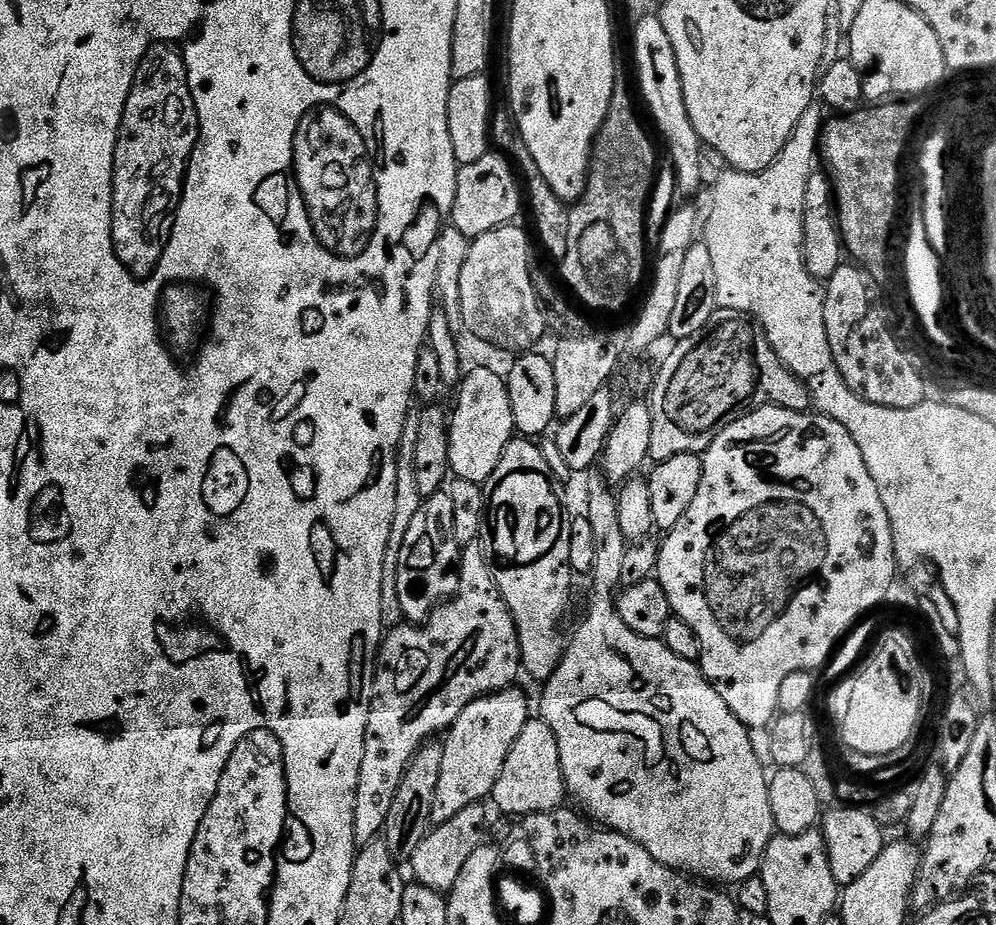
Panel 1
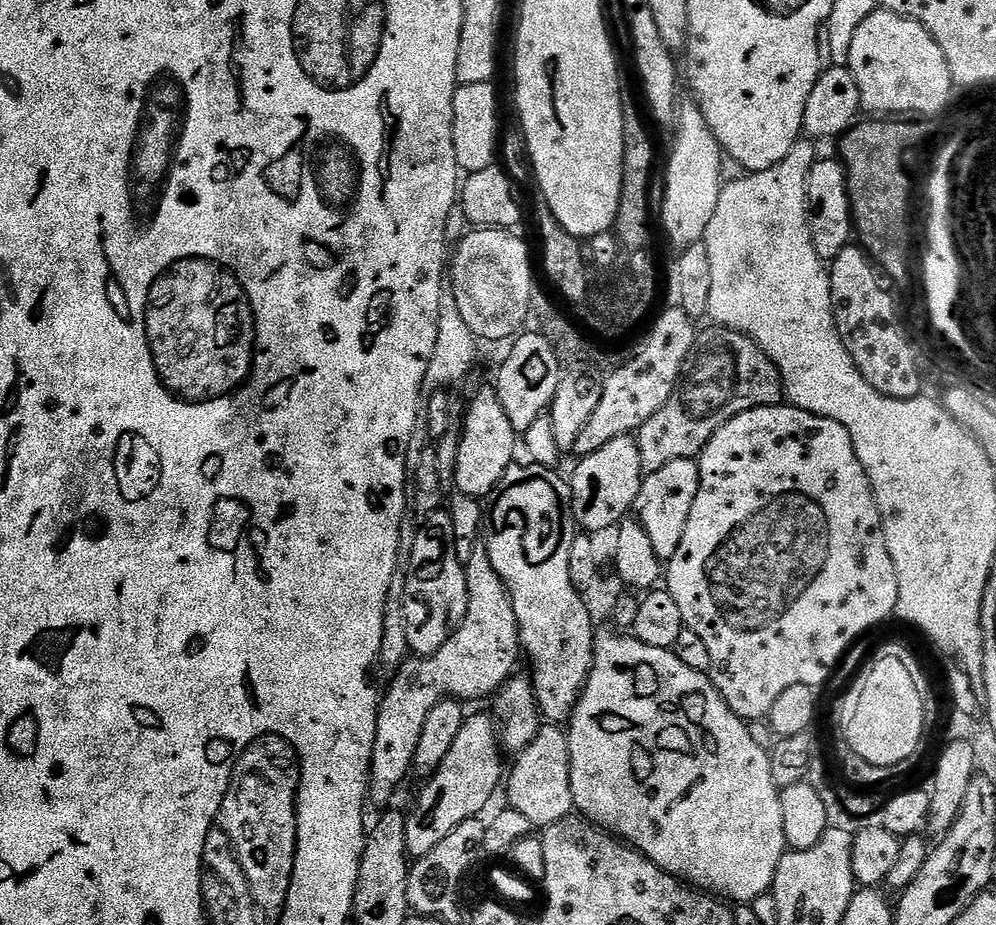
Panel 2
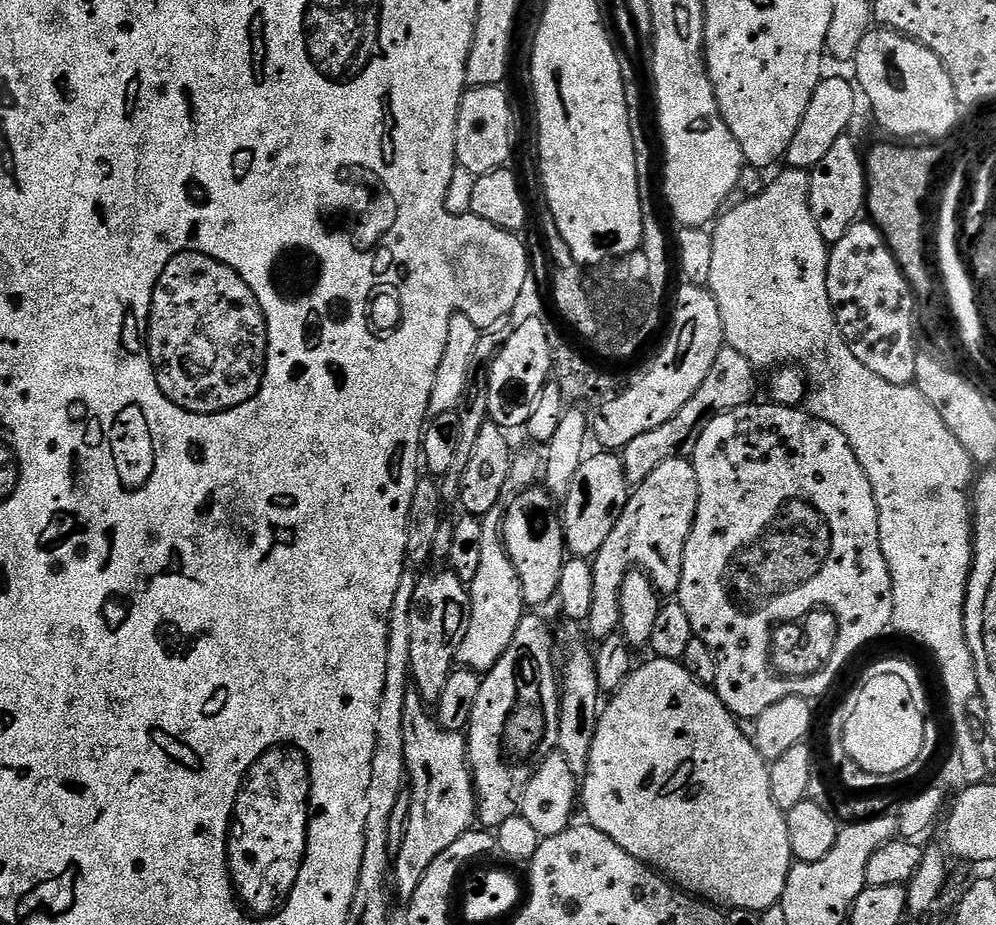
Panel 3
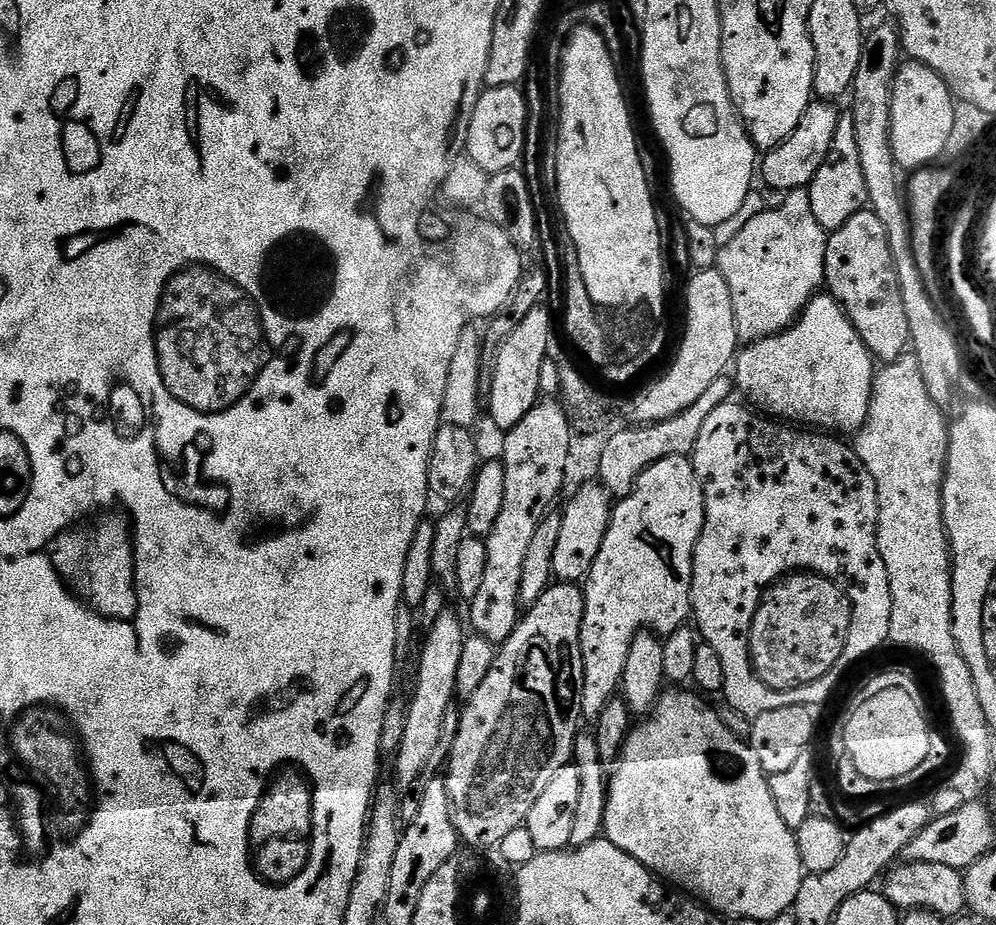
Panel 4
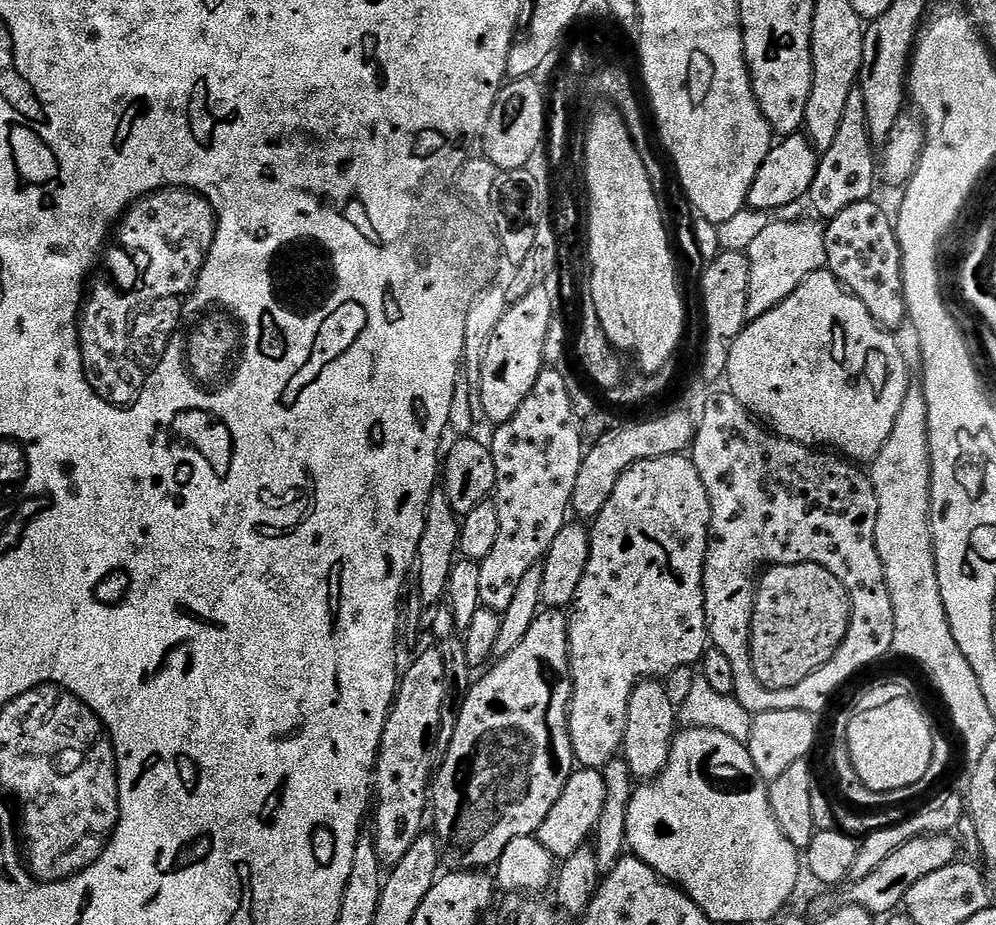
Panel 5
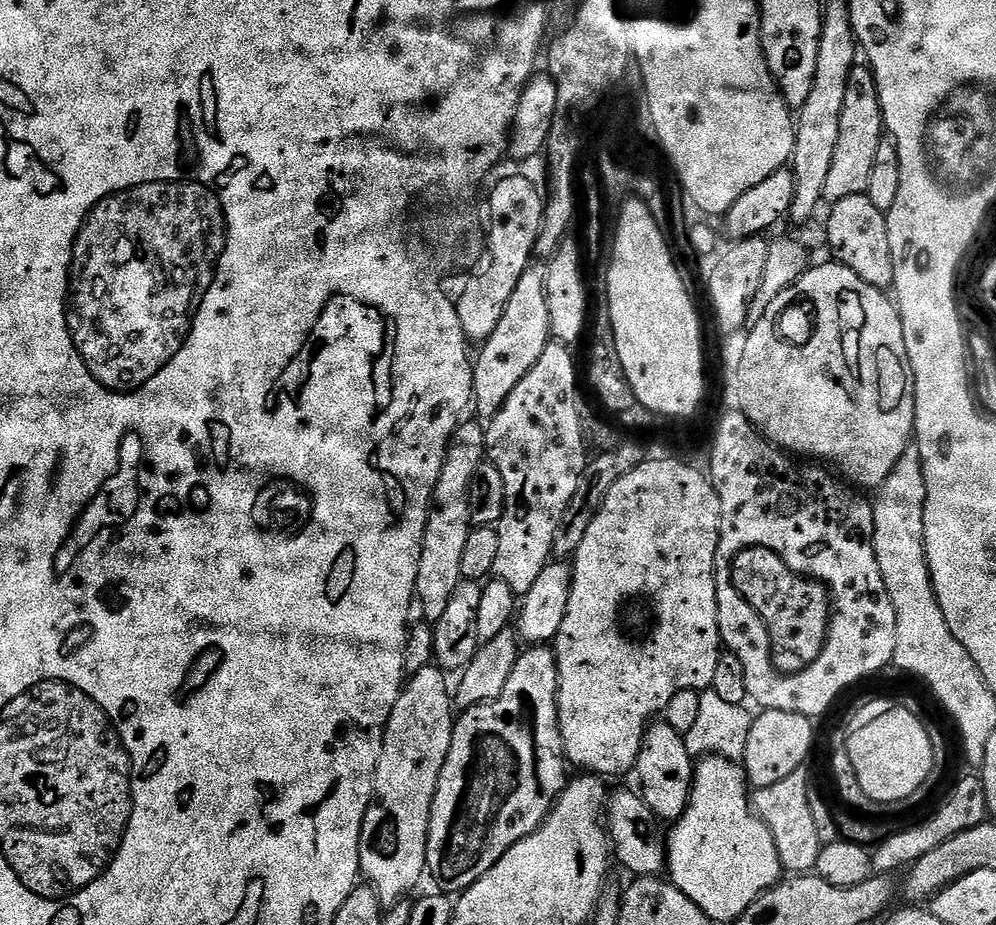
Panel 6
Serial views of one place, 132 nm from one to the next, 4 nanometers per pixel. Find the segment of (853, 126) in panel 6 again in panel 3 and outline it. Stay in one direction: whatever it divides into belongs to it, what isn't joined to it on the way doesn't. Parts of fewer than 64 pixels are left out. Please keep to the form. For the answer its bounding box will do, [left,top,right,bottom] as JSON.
[808,134,868,246]

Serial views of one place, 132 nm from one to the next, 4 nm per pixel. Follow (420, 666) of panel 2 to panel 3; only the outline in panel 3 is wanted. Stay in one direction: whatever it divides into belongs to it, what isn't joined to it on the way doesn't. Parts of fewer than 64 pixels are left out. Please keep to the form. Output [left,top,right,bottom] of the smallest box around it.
[456,507,526,674]

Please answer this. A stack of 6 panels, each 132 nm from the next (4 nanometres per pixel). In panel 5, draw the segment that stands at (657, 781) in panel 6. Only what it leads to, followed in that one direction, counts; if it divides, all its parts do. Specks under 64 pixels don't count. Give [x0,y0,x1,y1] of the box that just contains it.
[622,679,678,781]

